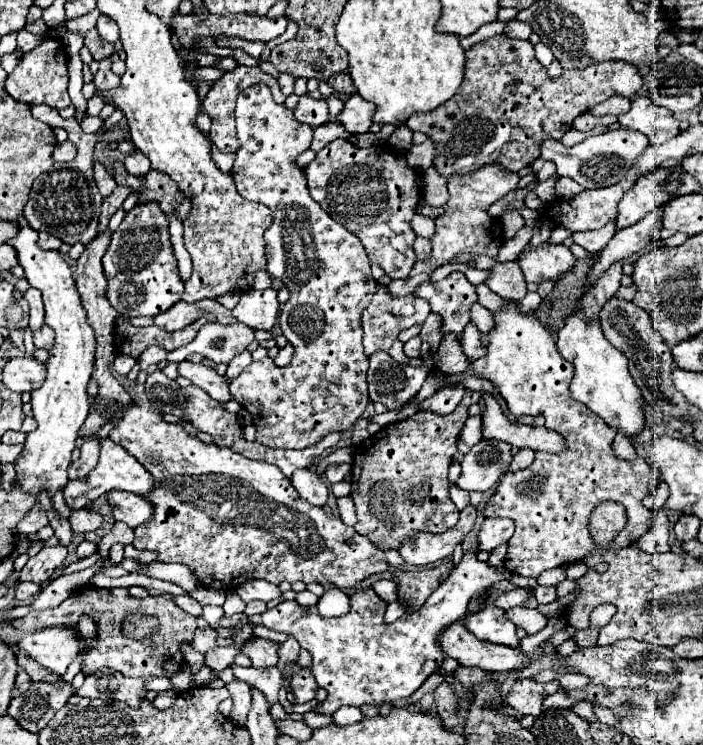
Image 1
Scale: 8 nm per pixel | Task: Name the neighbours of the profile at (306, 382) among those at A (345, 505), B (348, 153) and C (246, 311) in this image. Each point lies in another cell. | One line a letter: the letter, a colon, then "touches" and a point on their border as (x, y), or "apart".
A: apart
B: touches (333, 218)
C: touches (279, 313)

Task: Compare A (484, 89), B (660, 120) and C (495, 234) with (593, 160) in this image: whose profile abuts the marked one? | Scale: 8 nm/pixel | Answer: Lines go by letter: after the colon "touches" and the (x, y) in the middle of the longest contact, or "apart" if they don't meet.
A: touches (542, 141)
B: touches (640, 132)
C: apart

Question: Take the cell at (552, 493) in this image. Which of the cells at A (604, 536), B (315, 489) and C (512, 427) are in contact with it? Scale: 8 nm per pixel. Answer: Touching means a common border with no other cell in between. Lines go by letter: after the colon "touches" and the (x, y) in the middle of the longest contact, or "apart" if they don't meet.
A: touches (620, 528)
B: apart
C: touches (560, 434)

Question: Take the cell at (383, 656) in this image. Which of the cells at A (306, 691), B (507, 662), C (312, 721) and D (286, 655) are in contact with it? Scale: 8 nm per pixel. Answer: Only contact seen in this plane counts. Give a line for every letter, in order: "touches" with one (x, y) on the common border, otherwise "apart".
A: touches (314, 677)
B: touches (440, 637)
C: touches (321, 713)
D: touches (295, 638)

